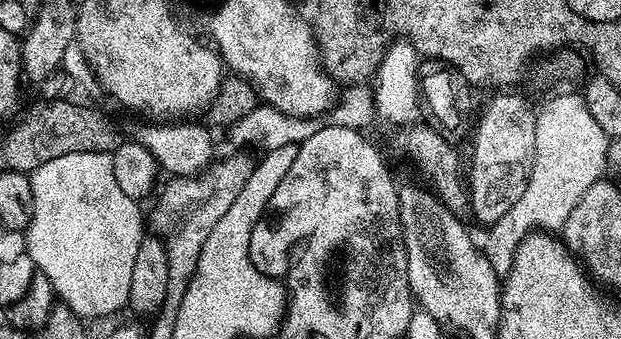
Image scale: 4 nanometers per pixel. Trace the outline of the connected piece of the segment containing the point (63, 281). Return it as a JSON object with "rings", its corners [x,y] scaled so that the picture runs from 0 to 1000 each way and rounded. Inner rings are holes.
{"rings":[[[130,442],[121,454],[90,460],[55,493],[47,516],[52,605],[40,670],[40,746],[48,752],[56,788],[77,814],[89,864],[116,923],[127,938],[169,941],[196,900],[209,891],[213,802],[225,705],[216,664],[222,655],[222,605],[217,587],[200,572],[182,519],[182,478],[176,451],[158,442]]]}

